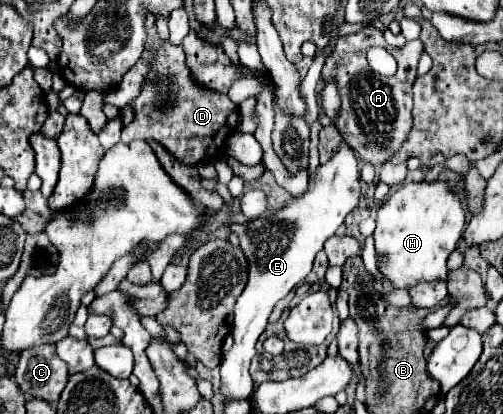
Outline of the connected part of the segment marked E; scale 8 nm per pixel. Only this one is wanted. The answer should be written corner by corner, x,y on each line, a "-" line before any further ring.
343,142
339,152
309,176
309,188
301,196
293,196
285,206
275,210
269,218
257,218
245,224
233,224
239,236
239,246
247,258
247,286
237,298
233,320
233,346
221,362
221,394
225,398
249,398
253,380
249,376
249,362
257,356
255,342
267,326
267,318
275,304
283,300
313,268
315,254
323,250
327,238
343,224
345,216
359,202
359,170
355,152

